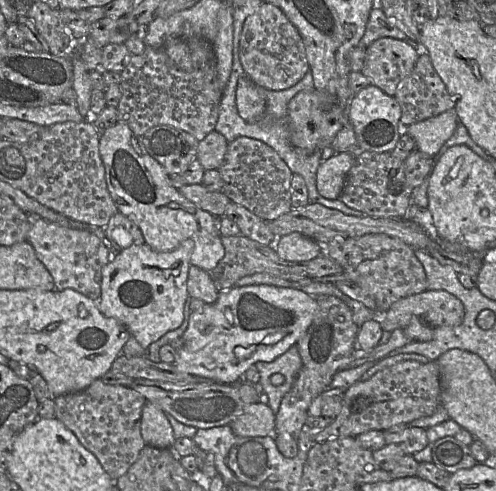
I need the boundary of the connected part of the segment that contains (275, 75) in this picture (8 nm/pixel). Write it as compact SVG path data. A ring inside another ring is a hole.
M263 2L255 13L246 18L240 37L239 58L246 75L255 84L275 91L286 90L294 86L310 69L303 39L298 29L279 7L268 2Z

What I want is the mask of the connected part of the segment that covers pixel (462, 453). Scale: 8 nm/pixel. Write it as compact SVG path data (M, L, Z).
M449 436L437 440L431 445L432 463L453 474L460 469L469 469L478 462L471 454L470 448Z

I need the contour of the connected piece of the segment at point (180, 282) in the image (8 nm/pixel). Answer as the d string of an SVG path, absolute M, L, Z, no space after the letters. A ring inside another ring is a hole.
M184 240L176 249L159 252L147 244L133 244L112 256L112 260L102 269L101 297L98 301L100 312L123 324L139 344L147 350L150 344L161 338L168 331L181 326L184 319L184 305L188 298L187 280L190 258L194 249L194 241Z

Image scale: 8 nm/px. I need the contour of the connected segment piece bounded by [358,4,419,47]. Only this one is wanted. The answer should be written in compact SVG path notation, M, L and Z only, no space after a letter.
M377 4L377 6L375 5L370 12L364 35L362 36L358 46L367 47L372 42L382 37L399 39L405 41L412 47L413 44L419 43L409 38L393 23L392 20L389 20Z

